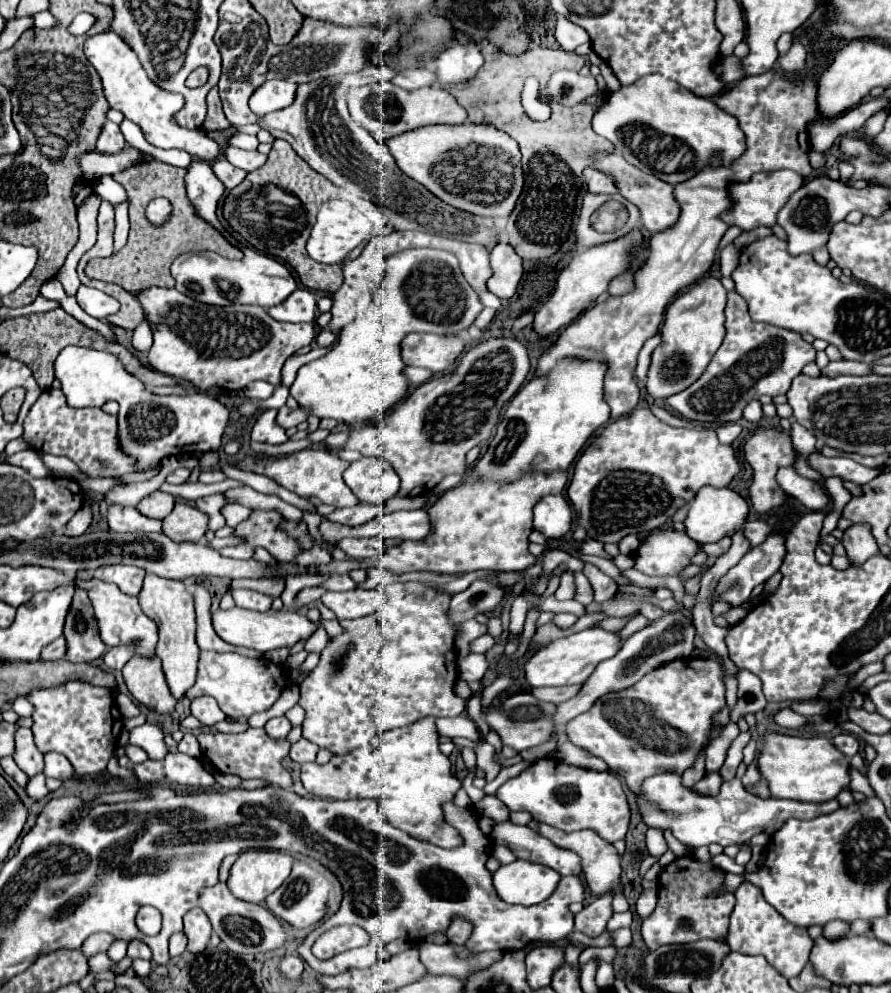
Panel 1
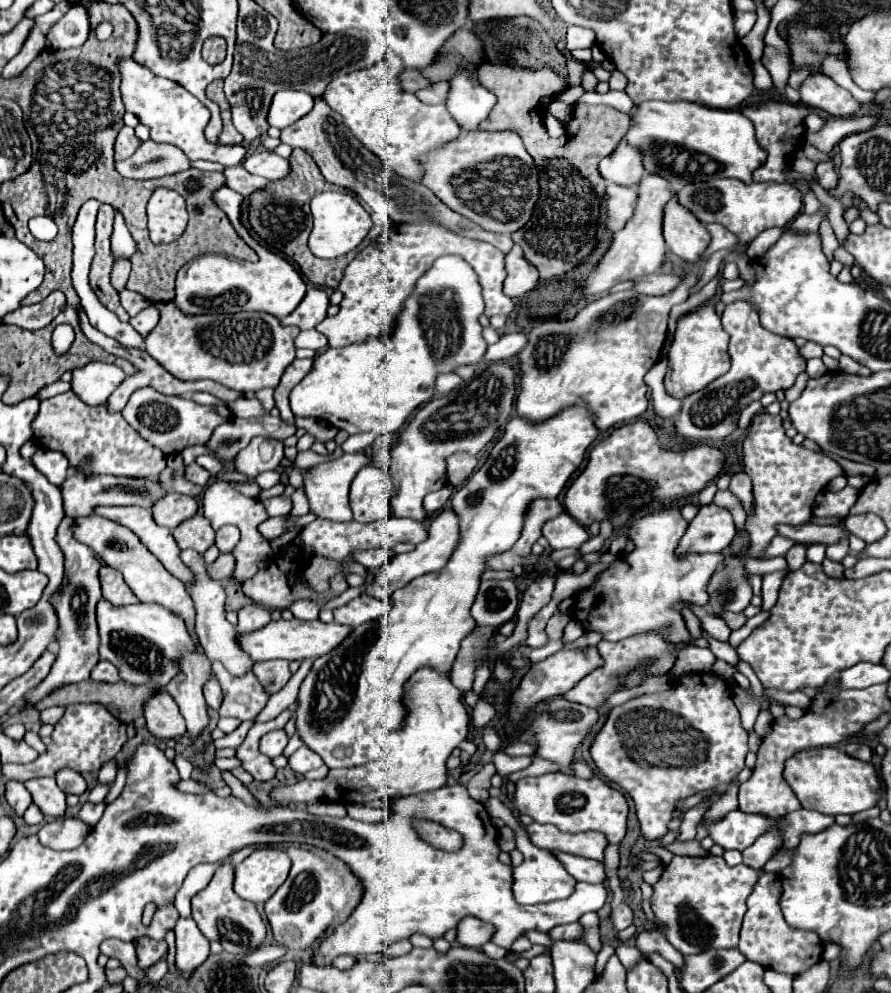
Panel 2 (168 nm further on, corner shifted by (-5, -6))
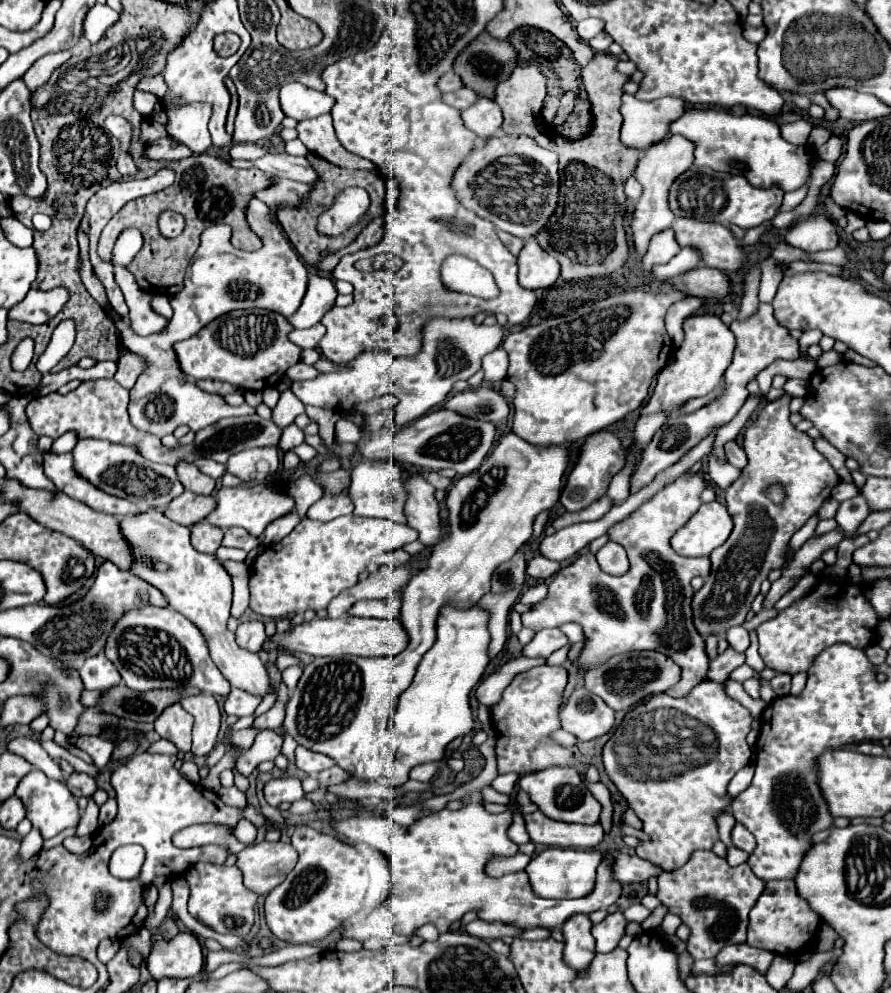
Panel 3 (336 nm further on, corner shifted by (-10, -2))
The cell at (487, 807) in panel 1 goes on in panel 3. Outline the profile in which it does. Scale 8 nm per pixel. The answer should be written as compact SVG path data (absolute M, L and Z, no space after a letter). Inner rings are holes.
M540 810L524 814L530 840L542 846L562 846L562 848L596 848L604 840L604 830L600 824L566 824L544 816Z

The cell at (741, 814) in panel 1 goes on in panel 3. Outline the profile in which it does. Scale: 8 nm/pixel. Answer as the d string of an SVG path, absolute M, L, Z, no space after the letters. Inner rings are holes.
M736 824L732 830L732 844L744 852L752 852L754 850L754 838L748 832L748 828L744 828L742 824Z

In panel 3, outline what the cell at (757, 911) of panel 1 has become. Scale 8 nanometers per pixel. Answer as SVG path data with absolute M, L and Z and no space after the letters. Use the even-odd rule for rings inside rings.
M772 880L772 882L766 882L764 892L756 900L754 908L750 910L748 944L756 948L764 948L780 956L812 952L818 926L820 926L820 916L812 912L806 900L802 900L796 894L794 880Z

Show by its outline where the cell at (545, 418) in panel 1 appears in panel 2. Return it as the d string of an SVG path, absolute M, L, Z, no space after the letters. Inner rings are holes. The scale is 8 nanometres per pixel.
M563 410L563 414L559 414L559 418L549 418L547 422L541 422L541 424L529 424L527 420L515 416L507 422L505 426L505 434L503 438L493 446L487 462L475 470L471 474L471 478L467 478L467 482L455 492L455 496L451 498L451 504L453 504L453 512L459 516L459 544L455 548L455 552L451 554L449 562L445 568L441 568L439 572L431 572L431 574L425 574L425 576L419 576L415 580L411 580L405 588L397 590L393 594L393 600L391 600L391 610L389 614L383 618L383 620L375 620L375 622L367 622L363 626L357 626L355 628L355 634L351 634L351 638L347 638L347 642L343 642L343 646L337 646L331 654L325 654L323 658L317 658L311 666L311 672L307 674L307 678L301 682L301 688L299 688L299 704L297 704L297 710L295 710L295 728L297 728L297 734L299 738L303 740L303 744L307 748L311 748L313 752L317 752L323 762L329 766L329 768L353 768L357 764L363 764L367 762L369 758L365 756L365 748L369 748L371 744L371 738L379 736L379 734L385 734L385 732L391 732L391 730L397 730L403 722L403 716L405 716L405 708L403 708L403 684L409 680L409 676L423 668L423 666L431 666L439 672L449 672L451 666L453 666L453 660L455 660L455 654L459 652L459 642L467 636L467 630L471 630L471 626L475 626L475 620L471 618L469 614L469 608L477 596L477 590L479 590L479 582L481 582L481 574L487 570L487 558L493 556L493 554L501 554L501 552L507 552L511 550L511 546L519 540L521 536L521 530L523 530L523 520L525 520L525 512L529 510L531 502L537 500L537 498L557 498L561 494L561 490L565 488L567 480L571 478L571 474L579 468L579 464L583 462L583 456L585 456L585 450L589 448L589 444L597 438L597 428L595 424L591 422L591 414L587 414L587 410Z

